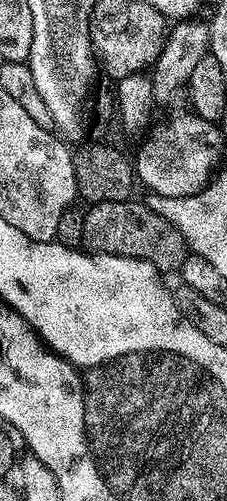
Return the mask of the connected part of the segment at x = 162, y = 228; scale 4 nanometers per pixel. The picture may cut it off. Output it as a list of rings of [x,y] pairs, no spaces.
[[[131,199],[125,201],[105,201],[93,203],[86,208],[83,220],[82,246],[88,252],[97,255],[120,255],[130,259],[144,259],[159,268],[160,272],[174,272],[182,267],[187,259],[189,248],[186,241],[177,233],[165,217],[153,213],[153,209],[146,202],[135,203]]]

